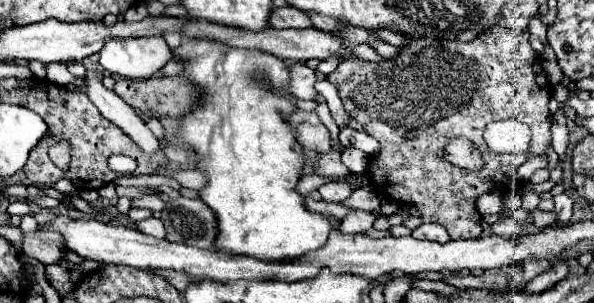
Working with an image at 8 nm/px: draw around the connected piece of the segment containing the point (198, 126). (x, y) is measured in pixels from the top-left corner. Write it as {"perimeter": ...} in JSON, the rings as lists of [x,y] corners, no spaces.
{"perimeter":[[[185,38],[173,54],[187,62],[183,74],[201,90],[203,96],[201,106],[181,120],[179,138],[185,148],[189,146],[195,150],[197,168],[209,178],[209,186],[199,194],[219,220],[219,238],[215,250],[247,254],[259,260],[281,260],[299,258],[307,250],[317,250],[323,246],[335,224],[321,214],[309,212],[303,206],[305,198],[295,192],[295,186],[303,176],[301,168],[305,164],[305,156],[301,152],[301,144],[293,136],[291,126],[283,118],[297,106],[285,98],[279,98],[271,90],[271,86],[281,86],[285,92],[289,92],[289,72],[285,62],[259,50],[227,48],[219,42],[199,38]]]}

